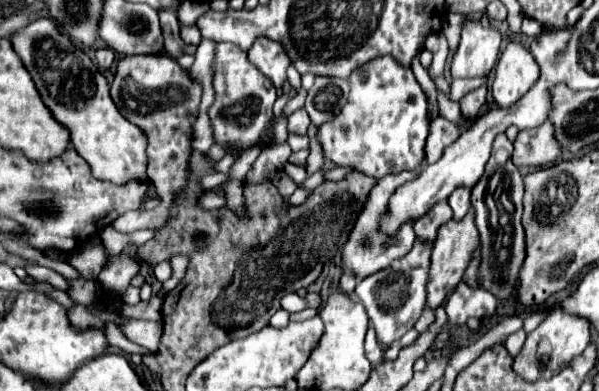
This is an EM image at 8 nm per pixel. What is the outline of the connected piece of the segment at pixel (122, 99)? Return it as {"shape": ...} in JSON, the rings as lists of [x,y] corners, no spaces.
{"shape":[[[139,54],[119,60],[111,98],[119,112],[147,136],[147,176],[161,198],[161,204],[151,212],[121,214],[113,222],[113,228],[123,234],[133,234],[141,228],[161,228],[167,222],[173,194],[185,186],[185,168],[191,156],[191,124],[201,100],[201,86],[193,84],[187,70],[183,70],[173,58],[165,54]]]}

